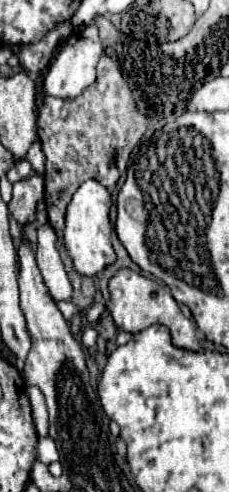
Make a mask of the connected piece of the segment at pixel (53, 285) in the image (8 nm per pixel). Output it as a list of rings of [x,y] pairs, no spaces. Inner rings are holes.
[[[46,223],[38,229],[38,243],[36,243],[36,263],[42,275],[42,281],[48,289],[48,295],[54,303],[70,301],[72,299],[72,285],[64,271],[64,265],[58,255],[56,247],[56,233]]]

